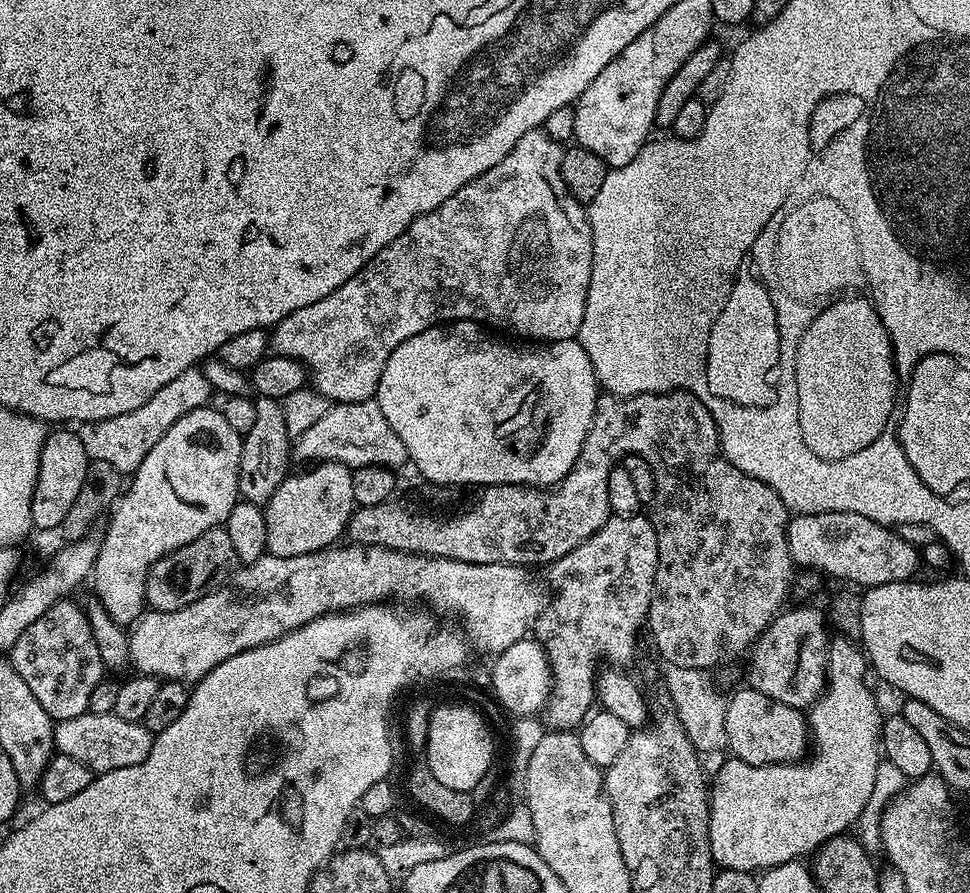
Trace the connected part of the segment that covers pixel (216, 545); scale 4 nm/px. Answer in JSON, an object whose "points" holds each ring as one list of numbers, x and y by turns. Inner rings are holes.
{"points":[[223,526,206,530,206,534,198,534,194,542,158,558,158,562,150,566,144,591,147,607,158,612,182,610,182,606,198,602,225,583,237,564,236,551,230,543,228,531]]}

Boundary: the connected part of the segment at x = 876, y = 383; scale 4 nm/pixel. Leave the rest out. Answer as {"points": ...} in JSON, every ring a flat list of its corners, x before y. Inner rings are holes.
{"points":[[836,298,831,301,828,305,829,308,824,308,820,313,813,315,808,322,808,329,802,334,802,338,796,341,796,422,800,430,800,438,804,441,804,445,808,447,810,451,815,454,818,458,823,460,844,460,848,456,853,456,862,451,866,446,870,446,870,442,874,442,879,438,882,433,889,427,888,419,892,416,892,407,896,404,896,383,898,383,898,377,896,375,896,359,892,357,892,340,888,336,887,330,884,328,884,323,880,321,880,315,877,314,875,308,872,307,871,303,867,299,864,300,842,300,846,298]]}

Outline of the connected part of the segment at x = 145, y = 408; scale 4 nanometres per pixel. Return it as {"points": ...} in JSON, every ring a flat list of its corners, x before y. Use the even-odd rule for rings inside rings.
{"points":[[201,367,188,368,166,386,162,386,149,401,138,406,138,409,130,414,81,424,76,433,86,449,89,461,107,462,121,475,126,476,136,472,142,459,153,449,155,442,162,438,178,418,190,410,205,407,211,401,209,398,213,392]]}

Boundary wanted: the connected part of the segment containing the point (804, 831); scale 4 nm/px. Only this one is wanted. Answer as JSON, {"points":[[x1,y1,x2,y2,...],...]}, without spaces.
{"points":[[845,638,833,639,828,646,828,683,806,716,811,755,799,762,762,766,728,758,717,770,716,777,713,780,711,777,708,837,712,859,720,868,756,874,779,864,799,861,804,855,815,853,830,838,845,835,851,829,848,827,852,823,853,827,865,815,864,807,876,792,876,775,882,765,882,711,876,705,868,676,870,665,861,645]]}

